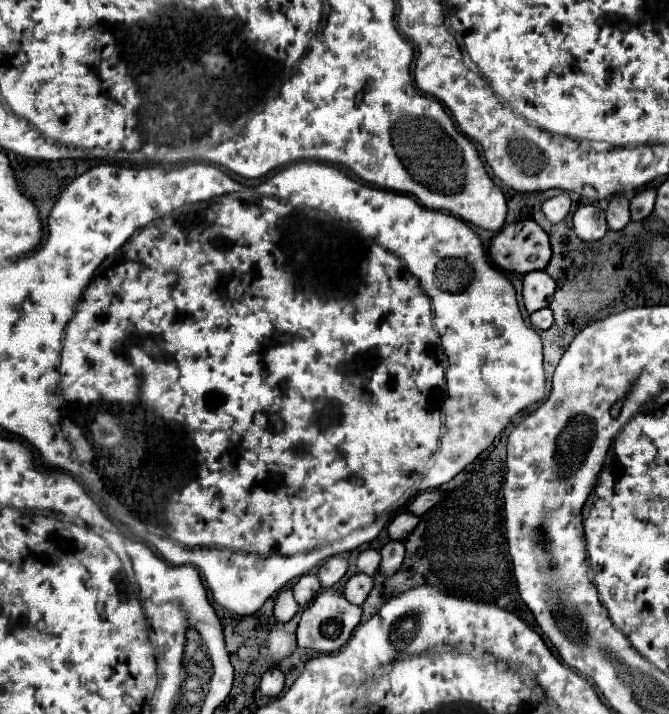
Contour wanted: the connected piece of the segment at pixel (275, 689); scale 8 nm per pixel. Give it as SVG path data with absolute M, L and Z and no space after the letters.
M271 668L267 670L263 676L261 676L261 684L259 684L259 690L263 696L269 696L269 698L275 698L281 694L283 690L283 682L285 682L285 676L279 668Z

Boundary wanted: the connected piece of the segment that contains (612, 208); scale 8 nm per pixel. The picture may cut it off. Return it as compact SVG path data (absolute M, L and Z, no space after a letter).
M615 196L607 206L609 230L623 230L629 220L629 200L625 196Z

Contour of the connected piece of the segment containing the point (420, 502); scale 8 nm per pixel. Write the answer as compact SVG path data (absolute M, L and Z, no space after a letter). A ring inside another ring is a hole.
M429 490L429 492L421 492L411 504L409 504L409 512L413 512L415 516L423 516L429 508L433 508L437 502L441 500L441 494L439 492L433 492L433 490Z

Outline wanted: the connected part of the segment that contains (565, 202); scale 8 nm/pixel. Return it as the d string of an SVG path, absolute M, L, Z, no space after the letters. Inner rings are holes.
M559 194L555 198L549 198L545 200L543 204L543 214L545 218L551 222L551 224L557 224L561 222L567 214L569 214L569 208L571 208L571 200L567 194Z

